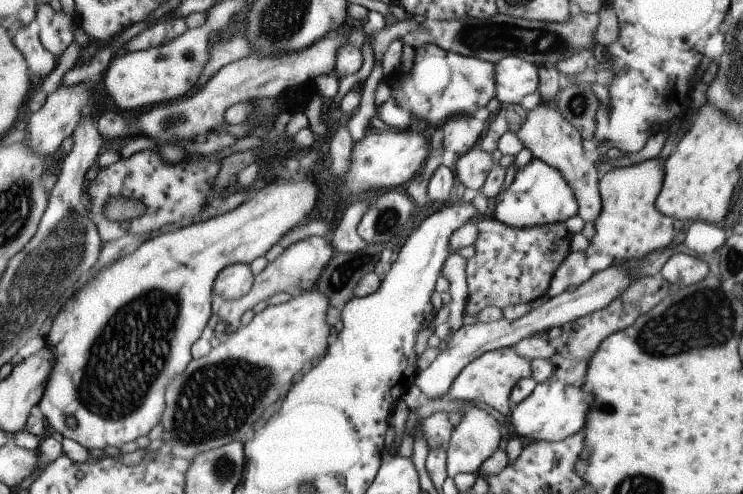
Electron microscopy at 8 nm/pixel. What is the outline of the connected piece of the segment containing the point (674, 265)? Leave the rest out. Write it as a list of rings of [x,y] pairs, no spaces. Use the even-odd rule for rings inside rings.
[[[684,252],[672,254],[661,270],[662,277],[674,288],[688,286],[704,280],[710,274],[706,261]]]

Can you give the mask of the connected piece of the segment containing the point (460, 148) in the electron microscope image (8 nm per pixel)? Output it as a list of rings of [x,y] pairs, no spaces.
[[[455,117],[443,126],[443,148],[460,156],[467,154],[478,142],[485,122],[474,117]]]

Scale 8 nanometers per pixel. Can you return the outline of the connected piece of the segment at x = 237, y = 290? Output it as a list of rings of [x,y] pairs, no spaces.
[[[235,263],[218,273],[214,281],[214,294],[224,300],[236,300],[250,292],[255,275],[248,264]]]

